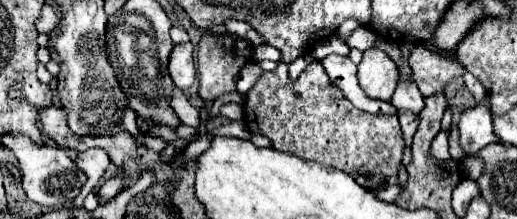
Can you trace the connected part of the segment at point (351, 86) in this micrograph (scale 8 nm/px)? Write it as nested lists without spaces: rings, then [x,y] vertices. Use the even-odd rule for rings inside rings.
[[[330,54],[322,60],[326,74],[330,76],[330,80],[342,88],[344,96],[360,110],[370,112],[370,114],[398,114],[398,110],[390,104],[390,102],[382,102],[382,100],[374,100],[370,96],[364,94],[364,90],[358,84],[356,78],[356,64],[348,58],[348,56],[338,56],[338,54]]]

